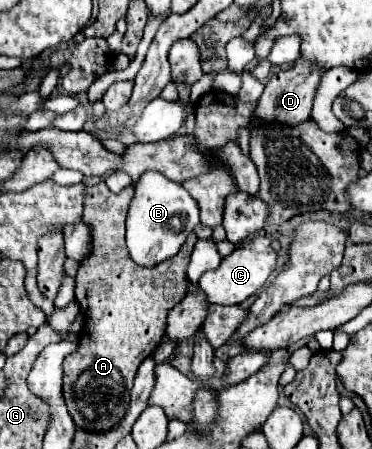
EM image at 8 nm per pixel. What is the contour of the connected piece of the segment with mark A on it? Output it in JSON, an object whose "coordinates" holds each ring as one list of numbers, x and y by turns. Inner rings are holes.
{"coordinates":[[101,181,87,189,87,201,83,203,83,221,91,225,91,253,81,261,77,271,77,289,75,297,85,317,85,327,79,333,79,349,69,355,63,363,63,397,67,409,79,429,87,429,91,433,105,433,113,429,123,419,127,411,127,397,131,395,131,385,137,373,137,367,143,359,147,359,163,339,163,331,167,325,167,313,187,295,187,265,191,251,195,247,197,235,189,233,183,249,171,261,163,261,151,269,143,269,135,265,127,253,125,245,125,215,133,197,133,187,125,187,121,193,111,193,107,185]]}

